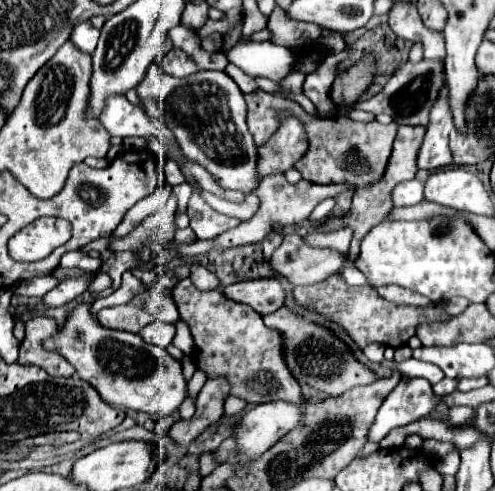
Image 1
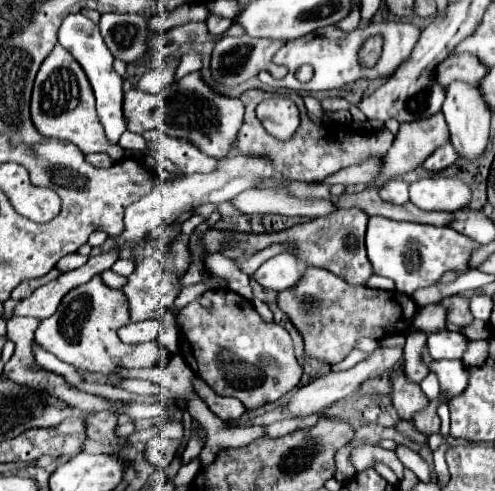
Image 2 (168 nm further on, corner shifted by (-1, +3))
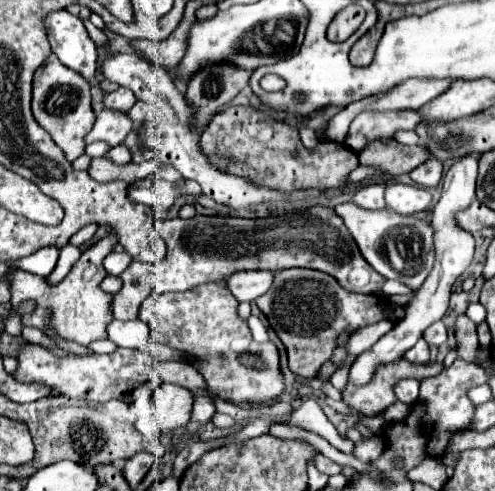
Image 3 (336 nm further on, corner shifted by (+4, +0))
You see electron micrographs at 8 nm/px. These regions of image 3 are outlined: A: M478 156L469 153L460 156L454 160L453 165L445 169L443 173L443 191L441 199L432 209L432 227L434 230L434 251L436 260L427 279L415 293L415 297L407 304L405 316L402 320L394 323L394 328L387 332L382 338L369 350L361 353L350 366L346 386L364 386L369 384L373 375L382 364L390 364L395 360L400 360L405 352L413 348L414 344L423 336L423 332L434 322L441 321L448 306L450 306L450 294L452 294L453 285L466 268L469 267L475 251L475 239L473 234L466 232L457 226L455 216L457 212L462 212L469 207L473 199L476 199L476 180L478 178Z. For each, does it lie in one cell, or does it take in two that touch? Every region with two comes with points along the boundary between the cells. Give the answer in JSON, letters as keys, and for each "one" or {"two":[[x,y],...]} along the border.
{"A":"one"}

